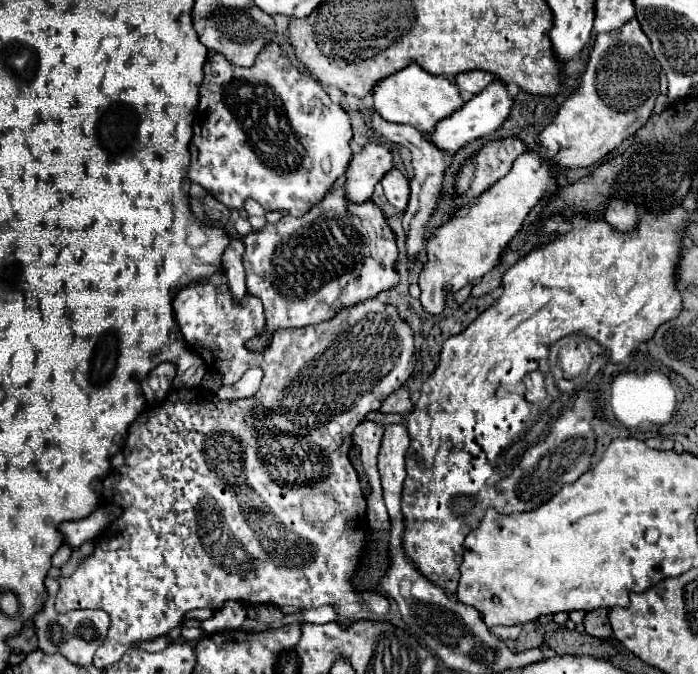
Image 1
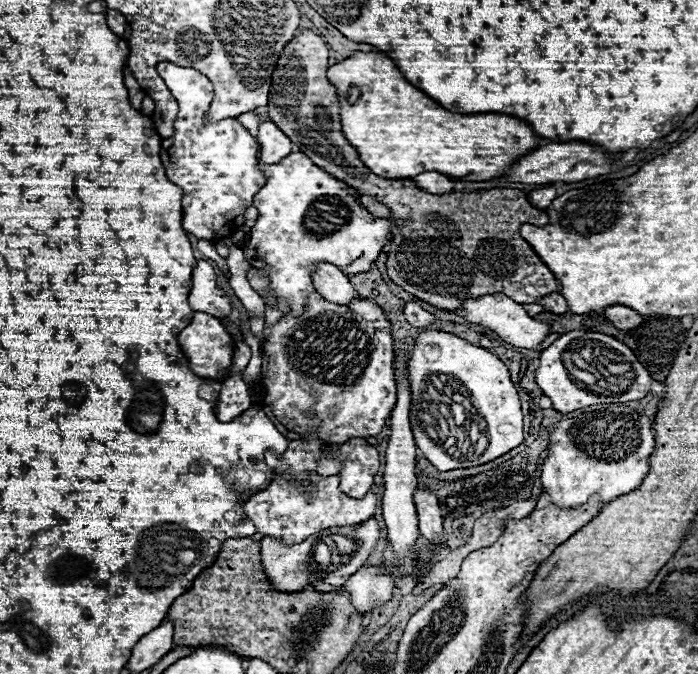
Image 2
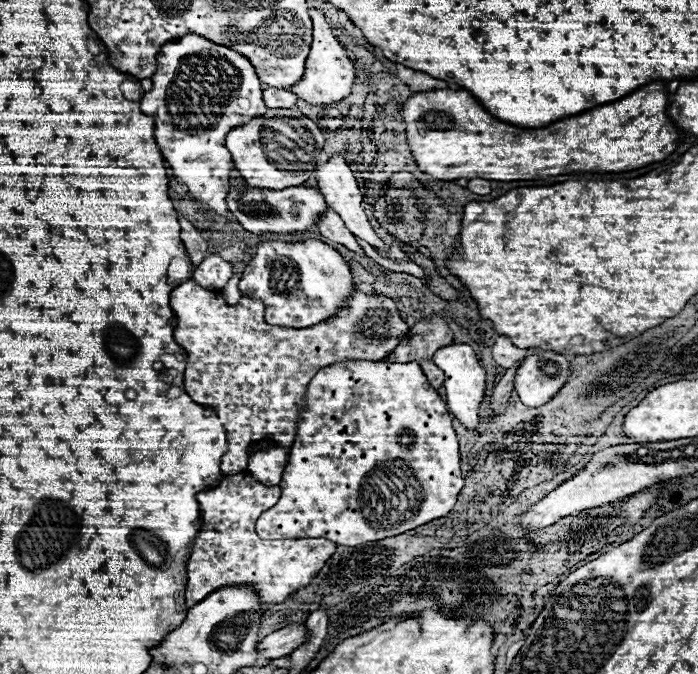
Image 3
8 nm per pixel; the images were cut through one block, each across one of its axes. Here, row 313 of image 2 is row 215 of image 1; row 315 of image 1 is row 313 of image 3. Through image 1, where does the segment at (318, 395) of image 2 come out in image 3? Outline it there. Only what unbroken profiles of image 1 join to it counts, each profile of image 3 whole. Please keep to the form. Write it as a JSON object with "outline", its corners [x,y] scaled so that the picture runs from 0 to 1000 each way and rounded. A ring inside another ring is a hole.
{"outline":[[[458,356],[438,359],[372,359],[367,380],[355,389],[341,418],[341,427],[350,442],[367,442],[381,451],[381,478],[390,484],[413,484],[413,487],[441,487],[467,472],[479,469],[484,460],[496,454],[504,433],[510,430],[504,418],[504,404],[493,383],[470,362]]]}

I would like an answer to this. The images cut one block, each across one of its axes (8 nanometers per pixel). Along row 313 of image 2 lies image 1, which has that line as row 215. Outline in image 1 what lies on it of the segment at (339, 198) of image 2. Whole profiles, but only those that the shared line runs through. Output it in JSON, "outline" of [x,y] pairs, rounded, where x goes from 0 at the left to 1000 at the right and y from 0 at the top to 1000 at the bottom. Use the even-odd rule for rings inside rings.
{"outline":[[[381,65],[358,101],[335,98],[321,83],[304,80],[292,98],[292,119],[287,125],[269,264],[272,270],[289,273],[324,309],[344,312],[350,297],[361,294],[381,315],[401,312],[433,320],[467,291],[484,264],[493,261],[504,234],[501,208],[504,187],[499,169],[487,154],[473,148],[453,119],[421,101],[398,65]]]}

